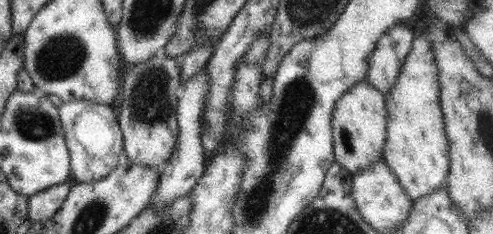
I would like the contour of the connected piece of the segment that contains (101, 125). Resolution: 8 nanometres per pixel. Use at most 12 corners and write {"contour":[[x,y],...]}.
{"contour":[[111,104],[59,109],[71,182],[108,175],[124,154]]}

